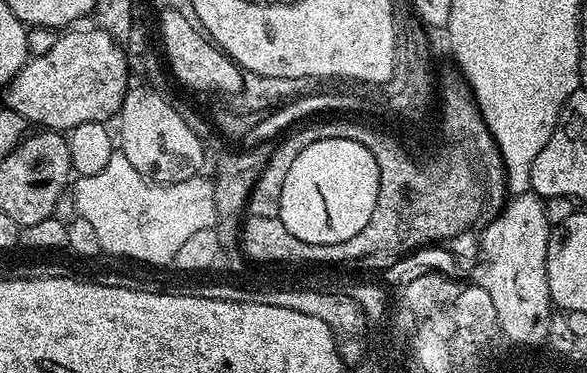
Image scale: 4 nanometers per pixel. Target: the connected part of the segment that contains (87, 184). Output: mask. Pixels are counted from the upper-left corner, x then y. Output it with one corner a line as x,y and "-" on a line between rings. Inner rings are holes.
115,152
102,172
79,177
73,183
72,193
78,217
92,223
92,228
107,255
110,253
118,258
135,258
138,262
151,262
154,266
166,268
171,254
180,252
180,248
193,233
209,230
218,221
213,181
209,177
202,177
195,176
183,182
165,184
151,182
140,172
136,172
132,164
128,164
128,156

